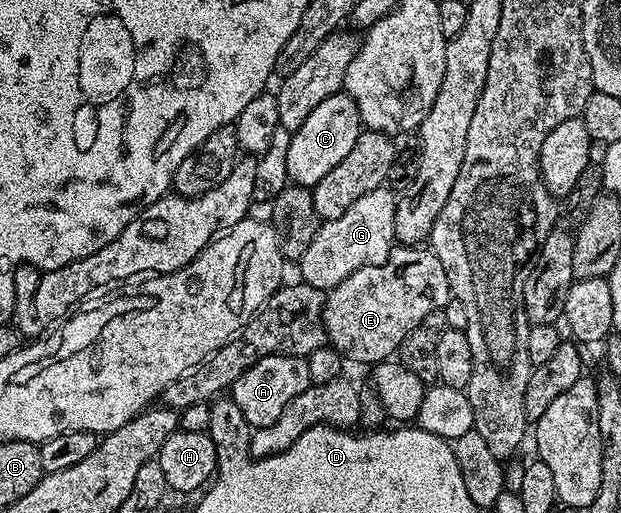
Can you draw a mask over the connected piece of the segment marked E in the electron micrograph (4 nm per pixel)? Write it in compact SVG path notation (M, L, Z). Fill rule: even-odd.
M396 245L382 265L366 265L324 296L324 334L345 360L375 365L391 360L402 341L415 327L421 326L432 310L443 309L450 301L446 269L430 249L420 245Z

